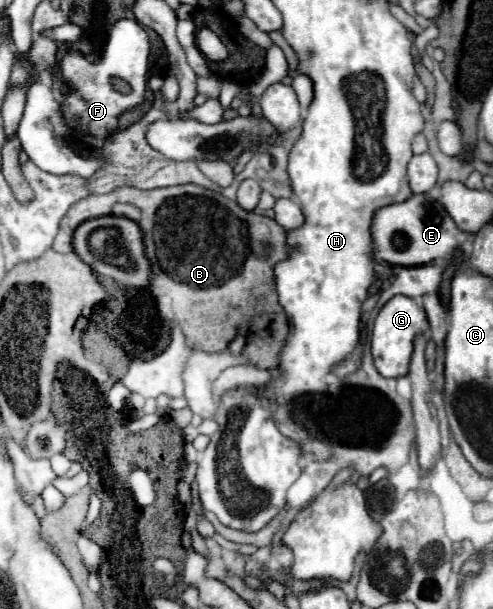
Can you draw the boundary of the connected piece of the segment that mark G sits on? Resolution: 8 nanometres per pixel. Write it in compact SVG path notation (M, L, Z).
M394 296L376 316L374 328L372 328L372 358L378 372L386 378L398 378L406 376L410 368L410 358L414 352L414 338L418 334L424 334L430 330L428 316L424 308L414 300L406 296Z

